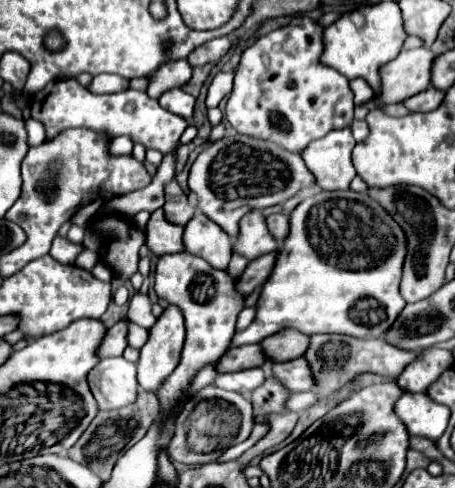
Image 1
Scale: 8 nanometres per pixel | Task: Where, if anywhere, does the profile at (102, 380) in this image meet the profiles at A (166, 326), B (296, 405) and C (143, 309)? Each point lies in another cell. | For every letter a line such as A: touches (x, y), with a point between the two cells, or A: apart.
A: touches (136, 371)
B: apart
C: apart

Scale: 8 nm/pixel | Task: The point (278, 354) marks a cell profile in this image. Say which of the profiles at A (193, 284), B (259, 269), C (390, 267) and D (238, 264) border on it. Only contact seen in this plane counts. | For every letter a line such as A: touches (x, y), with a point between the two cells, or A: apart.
A: apart
B: apart
C: touches (283, 329)
D: apart

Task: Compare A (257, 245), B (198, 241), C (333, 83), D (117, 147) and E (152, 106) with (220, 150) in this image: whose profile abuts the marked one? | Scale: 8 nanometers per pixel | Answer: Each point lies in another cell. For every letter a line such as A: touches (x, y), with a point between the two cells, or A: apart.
A: touches (242, 217)
B: touches (216, 223)
C: touches (269, 141)
D: apart
E: apart

